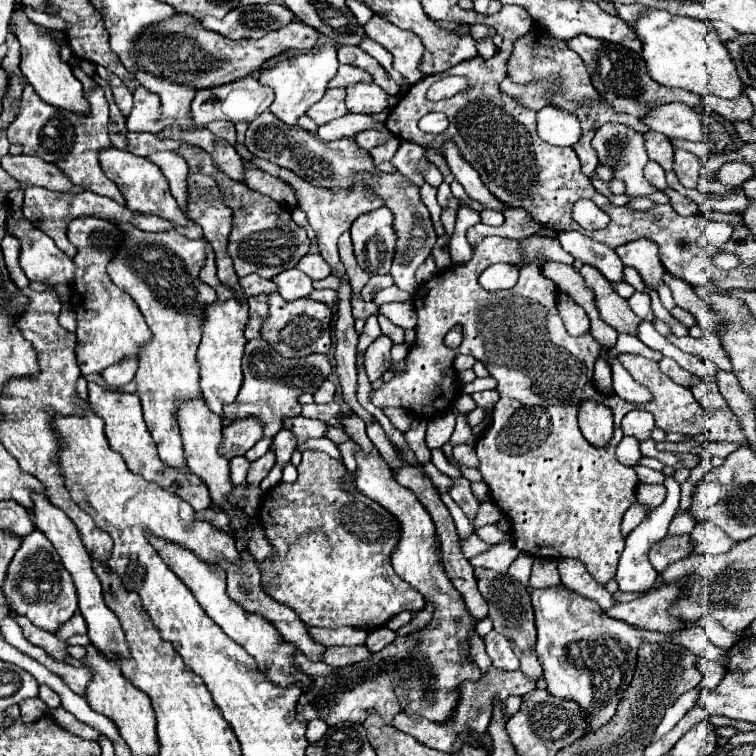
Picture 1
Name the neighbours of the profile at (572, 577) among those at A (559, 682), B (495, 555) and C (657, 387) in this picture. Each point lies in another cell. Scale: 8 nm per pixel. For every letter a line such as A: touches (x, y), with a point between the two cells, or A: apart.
A: touches (583, 596)
B: apart
C: touches (585, 567)

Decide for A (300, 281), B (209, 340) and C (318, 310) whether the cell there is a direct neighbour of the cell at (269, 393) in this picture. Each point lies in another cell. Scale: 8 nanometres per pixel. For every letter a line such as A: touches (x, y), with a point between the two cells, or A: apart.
A: apart
B: touches (242, 380)
C: touches (289, 357)

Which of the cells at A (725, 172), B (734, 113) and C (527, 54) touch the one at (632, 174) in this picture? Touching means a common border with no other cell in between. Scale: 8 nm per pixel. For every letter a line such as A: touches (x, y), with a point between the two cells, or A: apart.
A: apart
B: apart
C: touches (615, 123)

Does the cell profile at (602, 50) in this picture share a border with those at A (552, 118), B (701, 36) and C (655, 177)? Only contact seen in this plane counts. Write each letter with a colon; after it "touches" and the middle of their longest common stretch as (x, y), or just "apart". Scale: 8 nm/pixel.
A: apart
B: touches (663, 84)
C: apart

